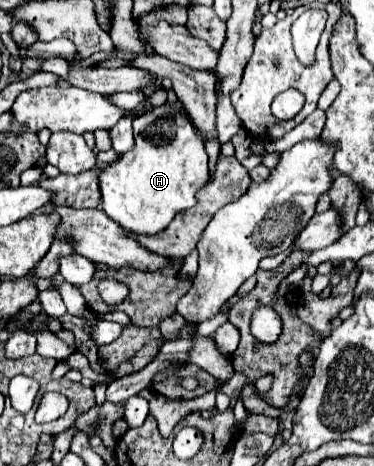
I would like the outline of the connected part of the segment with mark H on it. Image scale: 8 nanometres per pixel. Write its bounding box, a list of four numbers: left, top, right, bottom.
[100,104,210,236]

